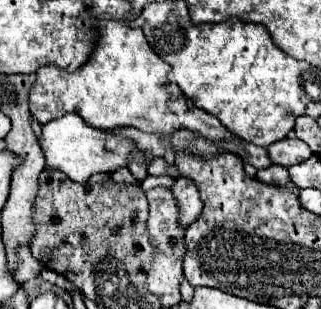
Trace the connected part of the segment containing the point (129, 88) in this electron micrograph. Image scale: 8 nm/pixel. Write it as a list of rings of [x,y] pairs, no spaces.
[[[108,20],[108,24],[100,22],[100,40],[88,58],[84,66],[80,66],[74,72],[66,72],[54,66],[44,66],[36,72],[36,84],[30,94],[30,112],[32,118],[44,126],[50,120],[56,120],[58,116],[64,116],[68,112],[78,112],[88,124],[94,124],[96,128],[126,128],[128,126],[138,128],[142,132],[162,134],[168,136],[170,132],[178,128],[190,128],[190,122],[194,122],[194,132],[198,132],[204,138],[210,140],[222,140],[222,136],[234,136],[230,134],[214,116],[198,110],[178,88],[178,84],[168,82],[166,74],[170,72],[170,64],[162,62],[162,58],[150,48],[150,44],[144,38],[144,32],[140,28],[130,28],[126,22]]]

